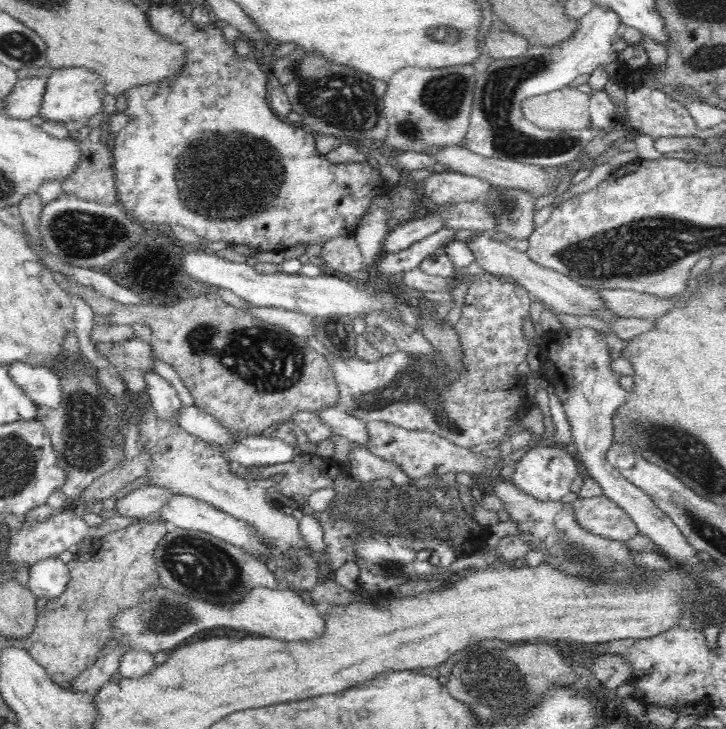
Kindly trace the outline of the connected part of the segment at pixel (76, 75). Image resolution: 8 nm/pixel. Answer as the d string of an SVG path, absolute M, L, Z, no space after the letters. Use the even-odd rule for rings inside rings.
M54 68L48 78L48 86L44 94L44 102L40 108L40 116L45 120L66 123L74 121L80 125L86 124L94 116L100 114L102 128L109 118L104 110L104 96L106 96L106 81L102 75L86 68Z

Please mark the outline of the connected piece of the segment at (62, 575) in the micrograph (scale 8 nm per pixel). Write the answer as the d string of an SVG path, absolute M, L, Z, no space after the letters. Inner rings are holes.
M58 556L34 564L29 571L28 587L38 598L60 598L68 588L69 569Z

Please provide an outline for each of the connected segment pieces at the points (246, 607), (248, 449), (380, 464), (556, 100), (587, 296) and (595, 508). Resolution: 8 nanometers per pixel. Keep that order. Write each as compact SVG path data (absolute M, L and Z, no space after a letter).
M158 582L142 592L142 600L139 598L138 604L126 610L119 609L113 614L111 635L107 643L98 652L94 664L74 678L68 687L76 692L96 695L99 688L109 683L110 678L119 672L122 658L128 652L144 651L150 655L158 652L170 653L198 632L216 626L236 628L260 637L291 641L318 636L323 631L324 619L314 604L307 603L300 594L291 590L256 587L244 593L238 600L218 604L201 597L178 594Z
M258 434L248 436L236 448L220 447L226 449L226 453L232 457L232 462L240 461L243 466L251 466L252 464L258 466L290 462L294 456L297 456L298 445Z
M352 446L348 452L350 458L351 475L357 480L366 481L368 484L378 479L391 479L396 487L410 486L410 478L404 474L392 461L384 460L382 457L372 453L360 446Z
M566 86L527 98L522 104L522 111L540 128L580 131L589 126L589 102L589 94Z
M476 231L472 238L468 245L474 251L476 263L486 270L486 273L513 278L532 298L540 300L548 309L556 310L558 314L564 314L564 316L592 316L604 324L614 324L614 322L622 320L623 316L606 303L597 288L582 286L562 272L541 266L534 262L527 252L516 250L514 245L494 242L490 232Z
M604 496L578 497L572 502L578 523L598 536L626 541L639 534L637 524L612 499Z

